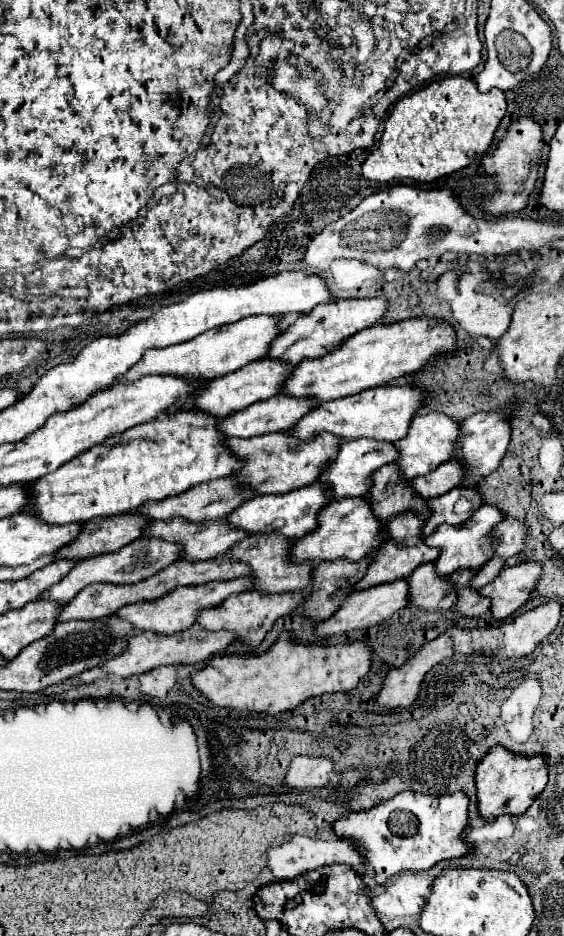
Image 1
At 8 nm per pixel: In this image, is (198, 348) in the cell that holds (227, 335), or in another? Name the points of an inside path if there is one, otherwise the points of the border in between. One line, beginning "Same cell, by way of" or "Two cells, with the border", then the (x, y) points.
Same cell, by way of (212, 347)

